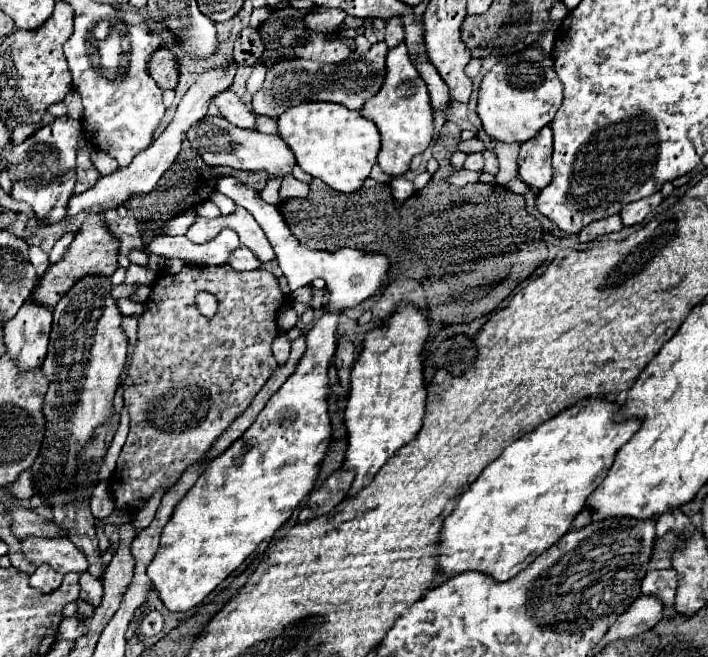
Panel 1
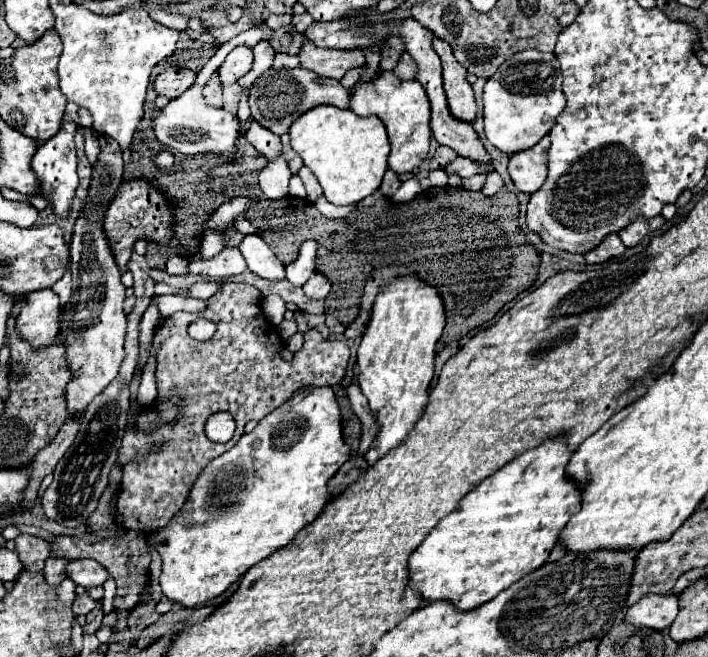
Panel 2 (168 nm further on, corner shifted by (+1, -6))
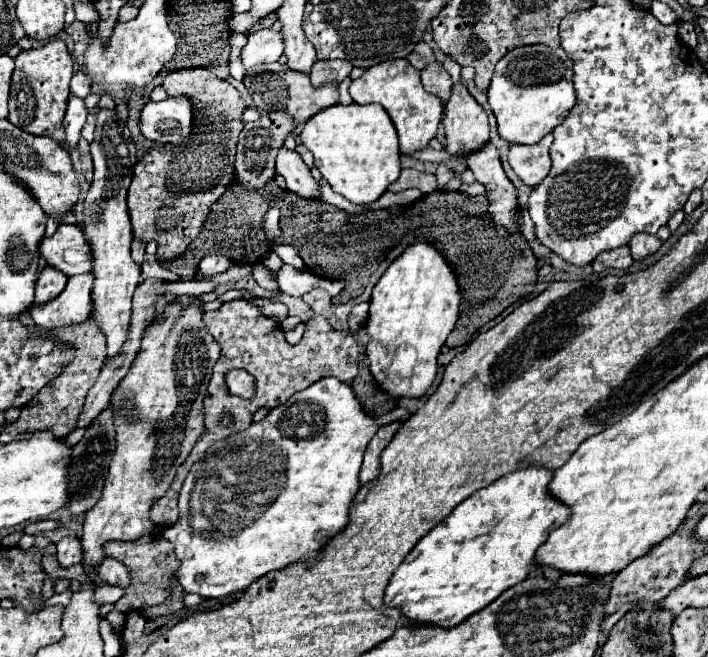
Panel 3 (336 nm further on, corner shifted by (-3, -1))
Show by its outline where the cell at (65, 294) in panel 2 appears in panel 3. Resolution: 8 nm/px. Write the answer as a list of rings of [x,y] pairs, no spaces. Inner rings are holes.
[[[92,274],[70,276],[64,292],[52,302],[32,308],[32,318],[44,328],[62,328],[68,324],[78,324],[90,316],[90,286],[94,282]]]

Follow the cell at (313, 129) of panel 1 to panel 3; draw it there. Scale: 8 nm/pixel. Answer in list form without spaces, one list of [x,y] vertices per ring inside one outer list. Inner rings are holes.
[[[336,104],[314,114],[300,132],[302,144],[312,152],[314,166],[332,190],[354,204],[370,204],[400,174],[398,134],[386,110],[378,104]]]

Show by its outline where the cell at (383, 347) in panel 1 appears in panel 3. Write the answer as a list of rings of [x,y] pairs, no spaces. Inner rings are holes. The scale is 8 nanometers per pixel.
[[[414,242],[414,244],[410,244],[410,246],[404,250],[404,254],[390,264],[390,268],[384,272],[384,276],[382,276],[382,278],[378,280],[378,284],[374,286],[374,290],[372,290],[372,300],[370,300],[370,316],[368,316],[368,322],[366,322],[366,332],[368,332],[368,336],[370,336],[370,342],[368,342],[368,346],[366,346],[366,356],[368,356],[368,360],[370,360],[370,372],[372,372],[374,380],[380,384],[380,388],[382,388],[386,394],[390,394],[390,396],[394,396],[394,398],[420,398],[420,396],[432,386],[432,382],[434,382],[434,378],[436,378],[436,358],[438,358],[438,352],[440,352],[440,348],[444,346],[448,334],[452,332],[452,328],[454,328],[454,324],[456,324],[456,320],[458,320],[458,314],[460,314],[460,290],[458,290],[456,278],[454,278],[450,266],[446,264],[446,260],[444,260],[436,250],[432,250],[432,246],[428,246],[428,244],[424,244],[424,242]],[[410,352],[414,352],[416,358],[410,358]]]

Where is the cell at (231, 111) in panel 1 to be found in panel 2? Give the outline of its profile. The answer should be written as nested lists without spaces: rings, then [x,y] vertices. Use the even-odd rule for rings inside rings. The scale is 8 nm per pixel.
[[[256,121],[250,123],[250,129],[244,135],[248,139],[248,143],[254,145],[254,149],[266,157],[268,161],[274,161],[276,157],[282,155],[282,143],[280,137],[274,135],[272,131],[266,131],[262,125],[258,125]]]

